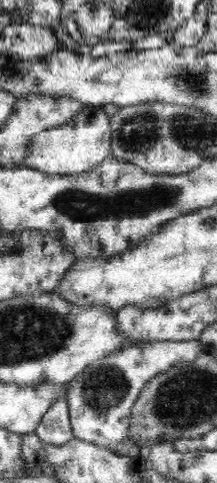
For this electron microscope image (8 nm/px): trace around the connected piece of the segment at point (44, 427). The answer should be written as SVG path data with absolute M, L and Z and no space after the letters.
M57 398L36 428L38 437L47 444L61 446L73 436L67 398Z

